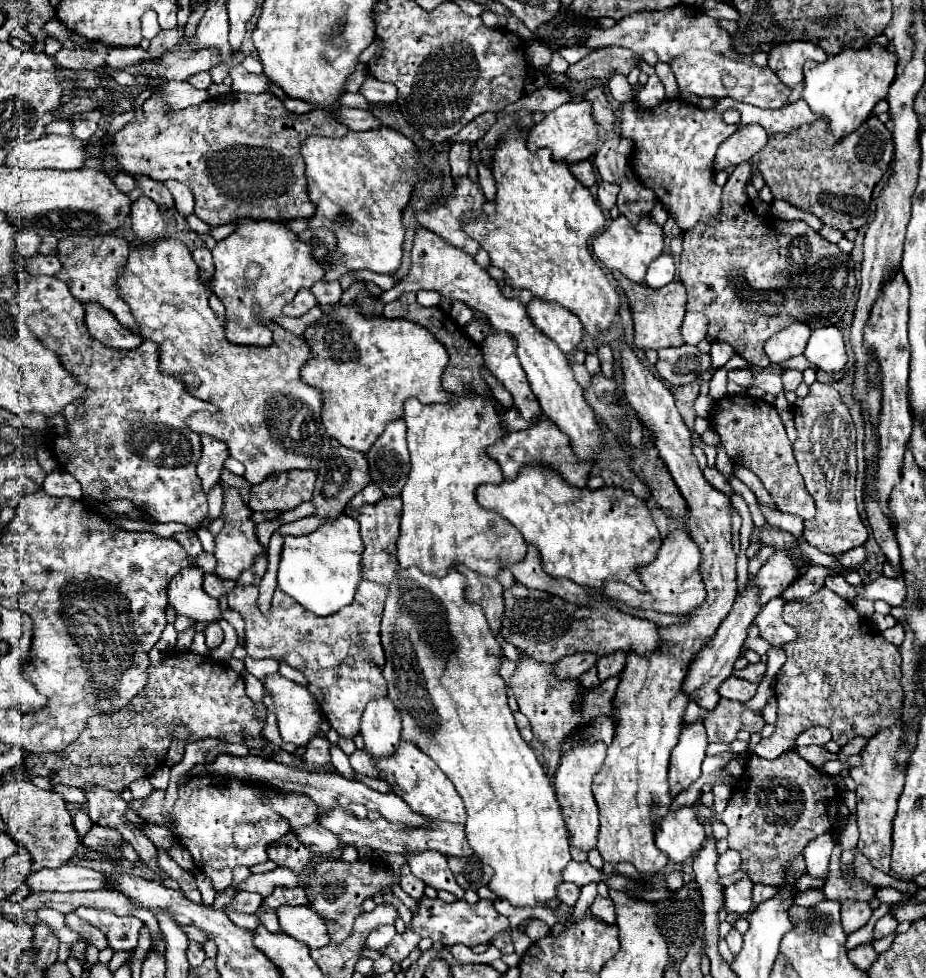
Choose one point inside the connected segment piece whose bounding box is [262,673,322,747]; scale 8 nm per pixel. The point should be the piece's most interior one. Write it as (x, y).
(299, 718)

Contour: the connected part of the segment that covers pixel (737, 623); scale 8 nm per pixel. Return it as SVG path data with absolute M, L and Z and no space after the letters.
M748 583L746 591L736 597L736 603L734 603L730 615L726 617L726 623L722 623L722 627L718 629L718 635L712 639L710 647L706 647L706 651L702 655L698 655L698 659L694 659L694 663L690 665L690 671L684 679L684 691L690 695L690 699L696 697L698 703L702 703L702 707L714 707L714 703L718 703L718 699L720 699L718 687L732 675L734 661L740 657L740 649L746 641L748 627L756 619L758 611L760 611L758 595L754 595L754 587L750 587L750 583Z

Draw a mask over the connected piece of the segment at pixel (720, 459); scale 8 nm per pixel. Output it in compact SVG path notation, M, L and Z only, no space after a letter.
M719 443L717 445L717 458L715 463L715 468L724 475L725 479L728 481L729 476L733 473L734 463L728 457L723 445Z

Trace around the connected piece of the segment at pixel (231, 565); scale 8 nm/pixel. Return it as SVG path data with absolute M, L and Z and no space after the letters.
M228 487L226 489L226 495L224 495L224 529L216 535L216 549L214 549L214 555L216 555L216 575L222 577L222 579L238 579L242 571L246 571L248 567L254 565L254 559L264 555L264 547L262 543L258 541L256 537L256 523L252 521L252 511L248 505L242 503L242 497L238 493L238 489L234 487Z

